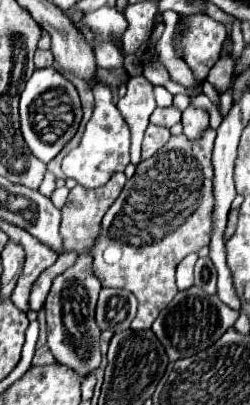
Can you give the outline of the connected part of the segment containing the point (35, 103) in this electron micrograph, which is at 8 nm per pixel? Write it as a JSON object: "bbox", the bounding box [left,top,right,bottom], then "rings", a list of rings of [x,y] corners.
{"bbox":[20,68,82,162],"rings":[[[40,68],[34,70],[32,78],[28,80],[22,96],[20,96],[20,122],[22,122],[22,136],[30,148],[30,152],[42,160],[50,162],[66,142],[76,134],[78,124],[82,120],[80,98],[74,88],[56,68]]]}

